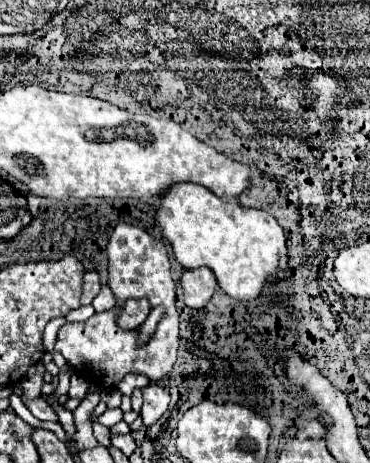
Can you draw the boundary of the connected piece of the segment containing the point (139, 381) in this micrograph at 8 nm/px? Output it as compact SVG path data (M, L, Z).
M128 374L120 384L118 384L118 390L124 394L124 396L132 396L132 392L136 388L144 388L146 384L150 384L150 380L142 374Z

